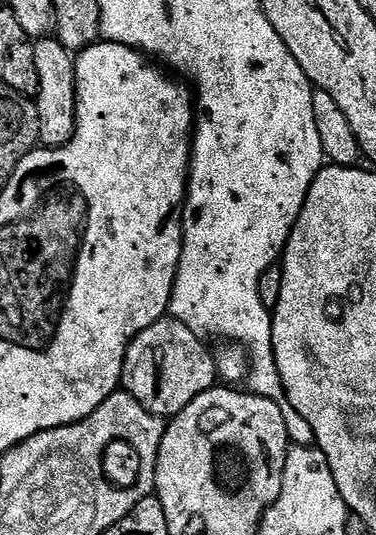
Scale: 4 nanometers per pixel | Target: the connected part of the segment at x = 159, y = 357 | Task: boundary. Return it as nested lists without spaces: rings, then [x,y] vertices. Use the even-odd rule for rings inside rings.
[[[170,317],[149,325],[129,345],[123,362],[122,386],[151,414],[174,417],[201,393],[216,386],[215,356],[202,338]]]

